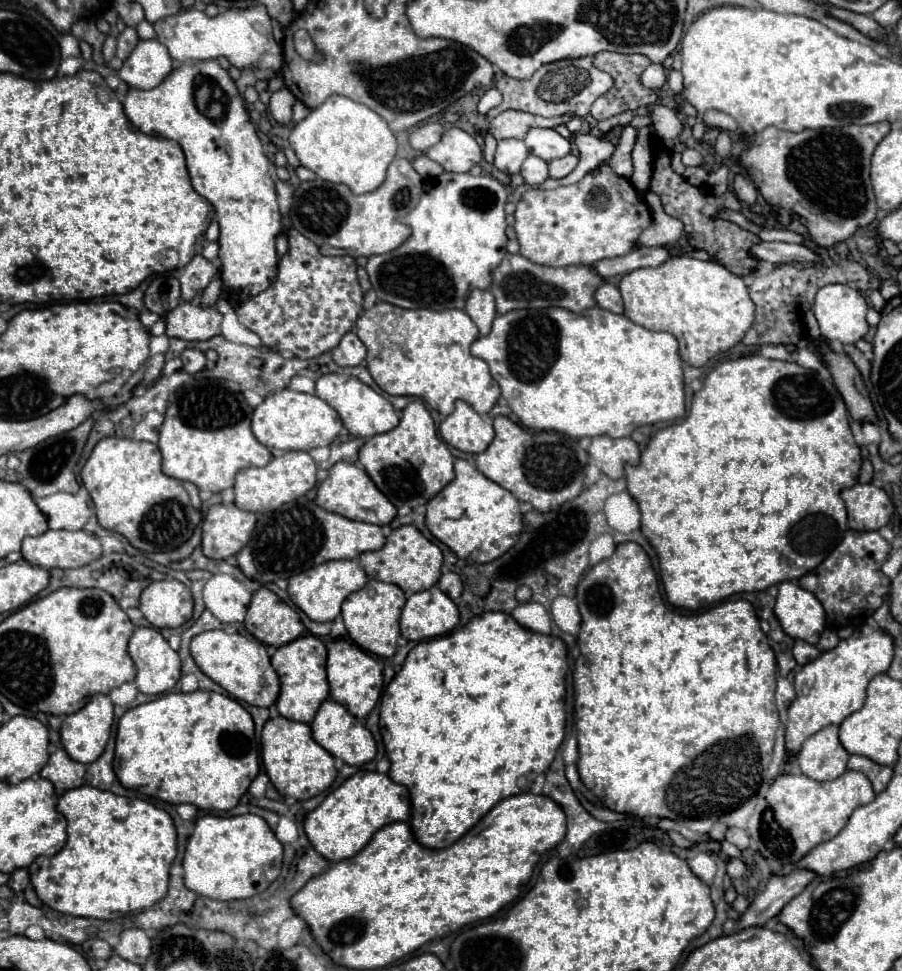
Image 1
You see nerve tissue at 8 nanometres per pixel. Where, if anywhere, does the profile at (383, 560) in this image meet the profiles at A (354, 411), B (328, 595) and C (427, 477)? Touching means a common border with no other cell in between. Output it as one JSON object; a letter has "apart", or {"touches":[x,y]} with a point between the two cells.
{"A":"apart","B":{"touches":[361,568]},"C":"apart"}

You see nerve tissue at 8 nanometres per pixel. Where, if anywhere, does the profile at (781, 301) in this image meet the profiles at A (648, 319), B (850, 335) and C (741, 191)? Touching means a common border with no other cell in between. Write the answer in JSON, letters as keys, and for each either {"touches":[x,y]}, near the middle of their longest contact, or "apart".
{"A":{"touches":[754,317]},"B":{"touches":[835,283]},"C":"apart"}

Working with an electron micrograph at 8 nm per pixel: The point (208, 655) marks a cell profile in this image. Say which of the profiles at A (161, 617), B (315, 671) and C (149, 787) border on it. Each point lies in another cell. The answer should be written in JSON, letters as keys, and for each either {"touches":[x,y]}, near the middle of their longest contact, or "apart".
{"A":"apart","B":{"touches":[278,678]},"C":{"touches":[232,696]}}

